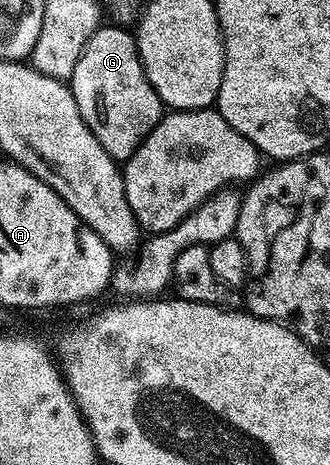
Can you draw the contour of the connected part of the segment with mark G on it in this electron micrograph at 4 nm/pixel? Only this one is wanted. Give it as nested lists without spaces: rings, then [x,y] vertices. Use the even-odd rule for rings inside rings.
[[[100,25],[85,44],[69,85],[85,124],[93,136],[97,136],[97,144],[101,144],[111,158],[122,164],[133,156],[133,152],[137,152],[137,148],[141,148],[145,136],[153,132],[163,117],[165,107],[145,76],[136,35],[132,31],[130,34],[122,25],[114,25]]]

